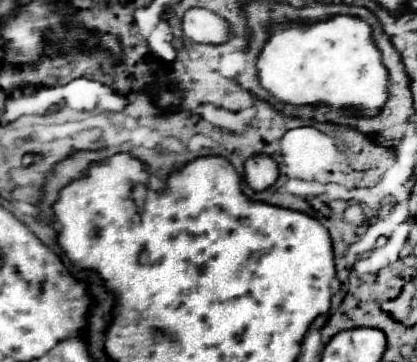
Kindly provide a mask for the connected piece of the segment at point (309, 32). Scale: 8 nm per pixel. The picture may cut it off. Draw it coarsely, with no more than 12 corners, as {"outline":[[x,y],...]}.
{"outline":[[359,18],[273,28],[259,82],[377,114],[387,70]]}

